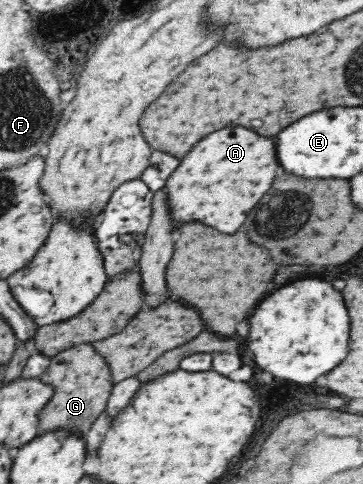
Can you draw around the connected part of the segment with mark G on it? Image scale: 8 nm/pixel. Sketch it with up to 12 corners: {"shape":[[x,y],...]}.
{"shape":[[91,342],[50,357],[39,433],[85,436],[114,385]]}

